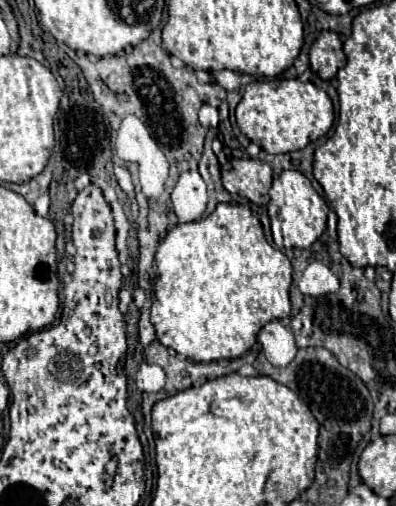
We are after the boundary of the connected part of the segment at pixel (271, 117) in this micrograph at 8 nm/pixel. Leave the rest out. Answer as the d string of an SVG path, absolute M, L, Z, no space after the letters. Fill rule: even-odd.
M266 79L248 83L238 107L236 121L240 131L256 145L260 145L266 153L292 153L304 149L308 143L326 135L334 123L334 107L330 97L312 83L302 83L300 79Z

